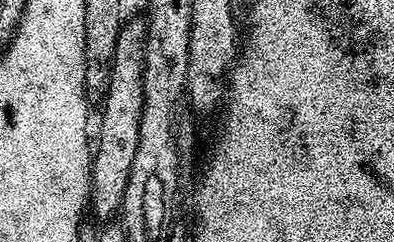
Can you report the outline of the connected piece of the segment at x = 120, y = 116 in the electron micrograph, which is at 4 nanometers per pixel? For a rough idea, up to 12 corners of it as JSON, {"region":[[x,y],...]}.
{"region":[[123,24],[102,95],[90,213],[120,213],[137,156],[147,32]]}

